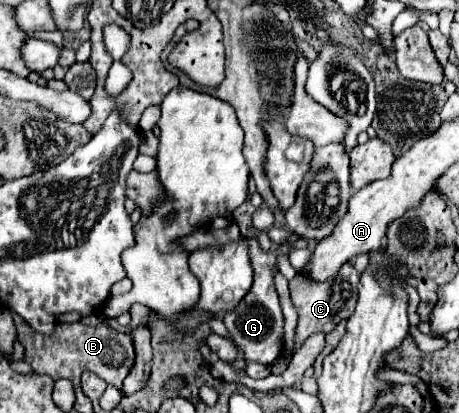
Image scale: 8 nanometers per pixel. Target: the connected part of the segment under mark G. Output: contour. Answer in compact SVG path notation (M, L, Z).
M245 236L245 240L249 246L249 258L251 258L251 268L253 268L253 286L247 292L247 296L239 302L239 306L223 318L223 322L225 322L227 330L231 332L233 340L243 350L245 358L249 358L253 362L261 362L261 364L273 364L281 352L279 340L283 336L283 314L281 314L281 306L279 306L279 296L273 286L273 274L277 270L275 260L279 254L289 254L291 246L283 246L279 250L275 250L275 254L273 254L273 252L263 252L259 248L257 236Z

